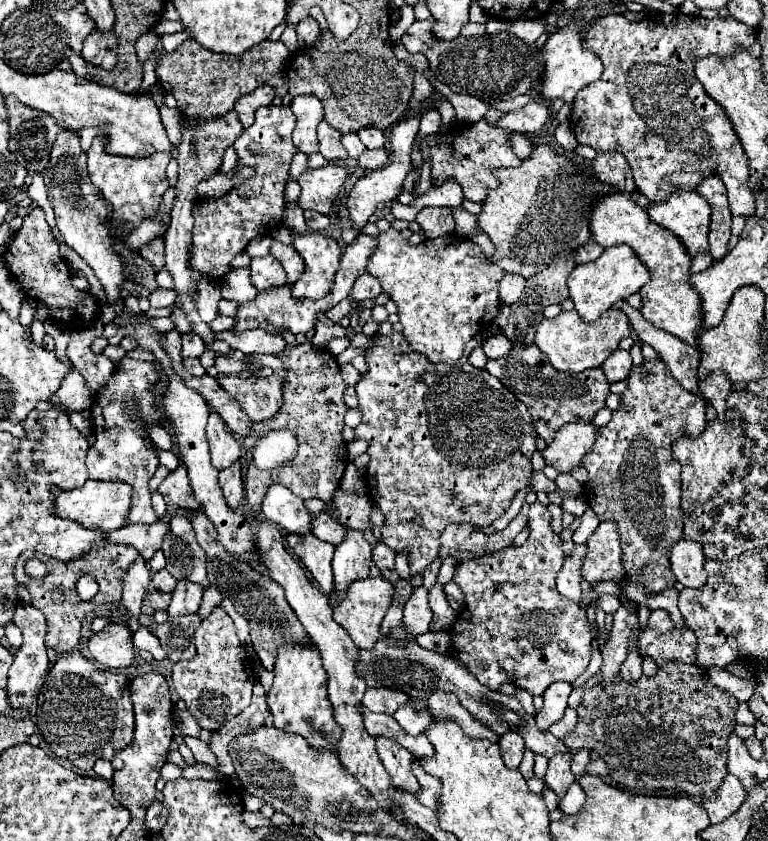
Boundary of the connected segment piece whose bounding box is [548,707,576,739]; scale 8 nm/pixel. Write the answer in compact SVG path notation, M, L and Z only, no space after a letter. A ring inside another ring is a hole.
M566 709L566 713L564 713L564 719L560 719L560 723L552 723L552 727L548 729L554 737L558 737L558 739L562 739L564 735L568 735L572 729L574 729L574 725L576 725L576 711L574 709Z

